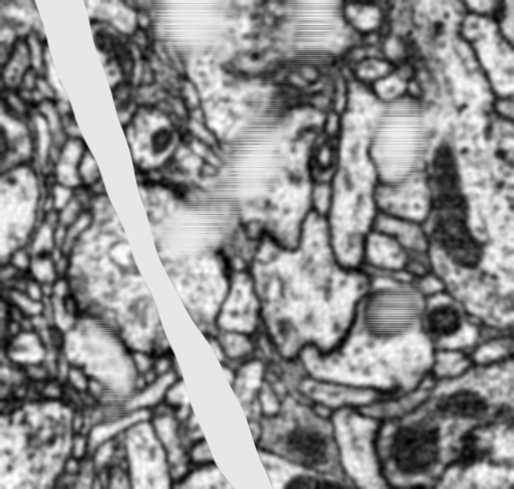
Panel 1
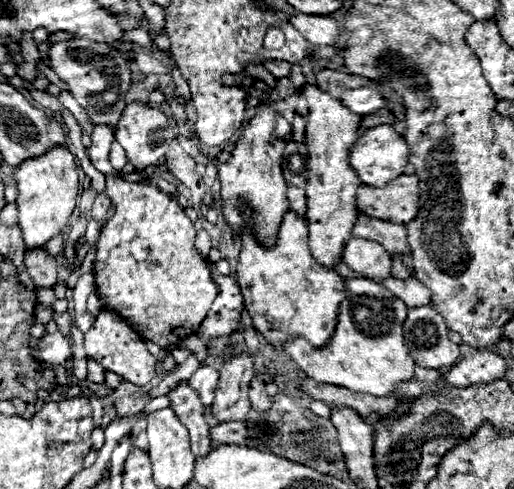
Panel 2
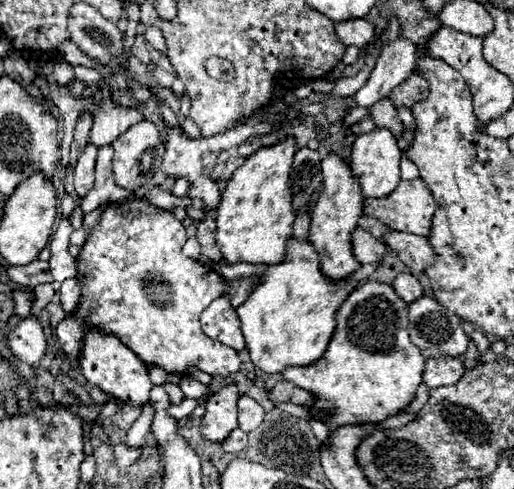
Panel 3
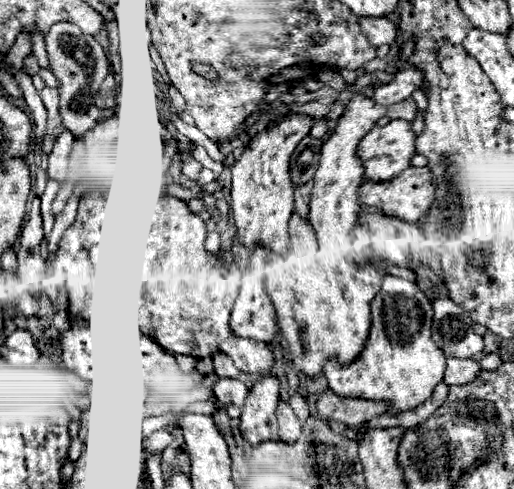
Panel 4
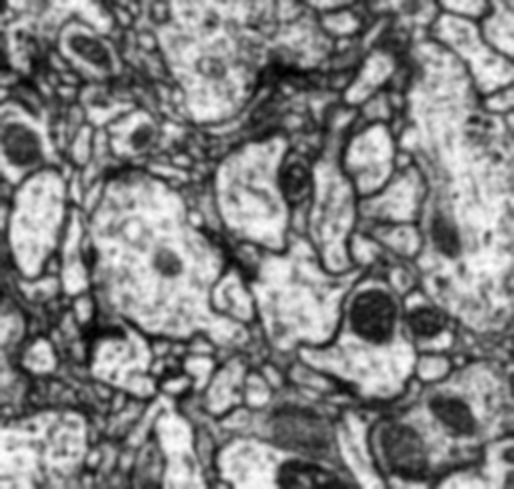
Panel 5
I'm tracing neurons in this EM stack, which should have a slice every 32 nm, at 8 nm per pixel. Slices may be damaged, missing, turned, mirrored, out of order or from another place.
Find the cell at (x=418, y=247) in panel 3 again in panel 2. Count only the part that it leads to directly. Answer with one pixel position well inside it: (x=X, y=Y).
(x=393, y=237)

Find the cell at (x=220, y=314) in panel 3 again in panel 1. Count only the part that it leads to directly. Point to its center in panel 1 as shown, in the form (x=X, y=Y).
(x=240, y=315)

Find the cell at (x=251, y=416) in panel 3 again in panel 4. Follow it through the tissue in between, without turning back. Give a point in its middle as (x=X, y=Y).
(x=289, y=427)

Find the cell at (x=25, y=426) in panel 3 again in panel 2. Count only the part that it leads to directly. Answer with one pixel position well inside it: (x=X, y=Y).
(x=6, y=472)

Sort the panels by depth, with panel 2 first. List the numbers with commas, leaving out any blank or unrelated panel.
2, 1, 4, 5, 3

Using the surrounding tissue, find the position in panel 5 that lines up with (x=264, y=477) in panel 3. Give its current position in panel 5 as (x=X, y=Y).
(x=272, y=456)

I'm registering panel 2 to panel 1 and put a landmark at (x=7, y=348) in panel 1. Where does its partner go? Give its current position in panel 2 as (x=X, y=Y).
(x=28, y=349)

